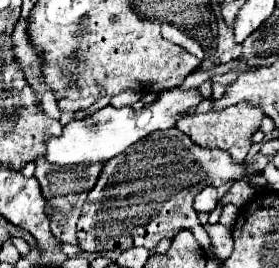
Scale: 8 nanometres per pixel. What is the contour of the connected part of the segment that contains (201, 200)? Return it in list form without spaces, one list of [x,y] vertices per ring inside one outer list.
[[[214,186],[202,188],[202,192],[198,192],[198,196],[194,198],[194,208],[198,212],[212,212],[216,204],[218,204],[218,190]]]

